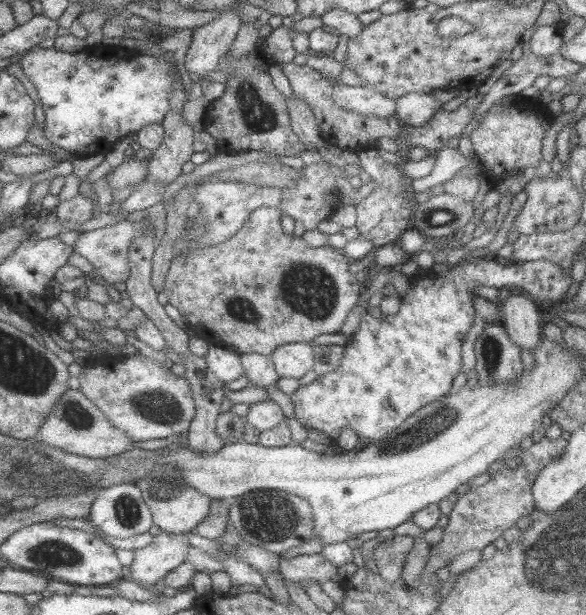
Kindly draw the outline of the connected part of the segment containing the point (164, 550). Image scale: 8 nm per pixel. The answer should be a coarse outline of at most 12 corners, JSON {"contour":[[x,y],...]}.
{"contour":[[184,533],[133,551],[130,580],[152,585],[186,560]]}

